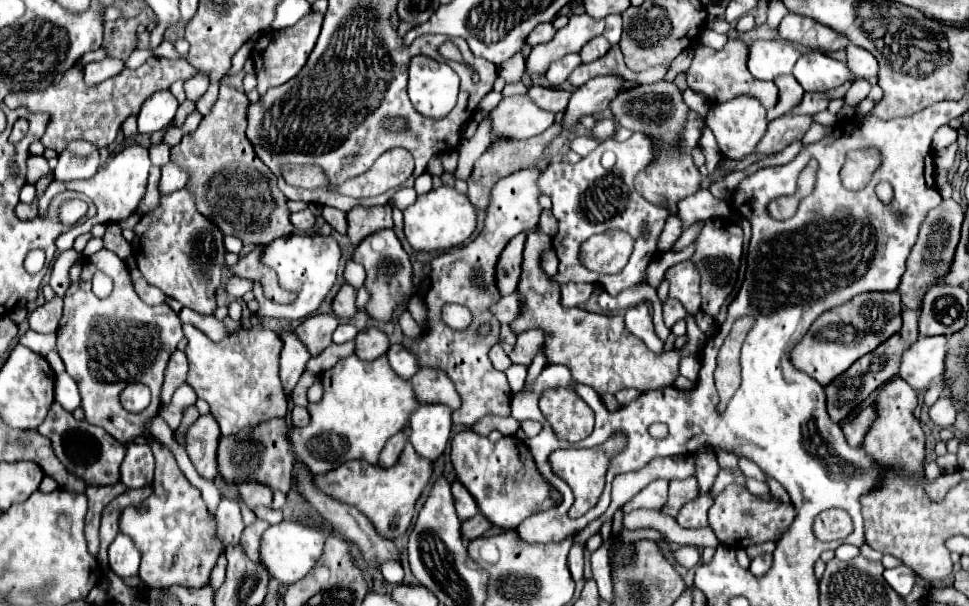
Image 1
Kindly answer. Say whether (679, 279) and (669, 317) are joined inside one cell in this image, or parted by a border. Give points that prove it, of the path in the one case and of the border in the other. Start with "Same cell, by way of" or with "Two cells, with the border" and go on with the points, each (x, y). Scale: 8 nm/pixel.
Two cells, with the border (669, 297), (679, 300), (682, 303), (682, 306), (684, 306), (684, 308), (689, 312), (689, 315)

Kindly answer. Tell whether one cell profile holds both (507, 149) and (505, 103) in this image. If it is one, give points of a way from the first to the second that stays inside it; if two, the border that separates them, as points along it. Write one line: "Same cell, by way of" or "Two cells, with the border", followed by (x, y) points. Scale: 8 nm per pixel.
Two cells, with the border (493, 143), (499, 142), (501, 139), (526, 140)

